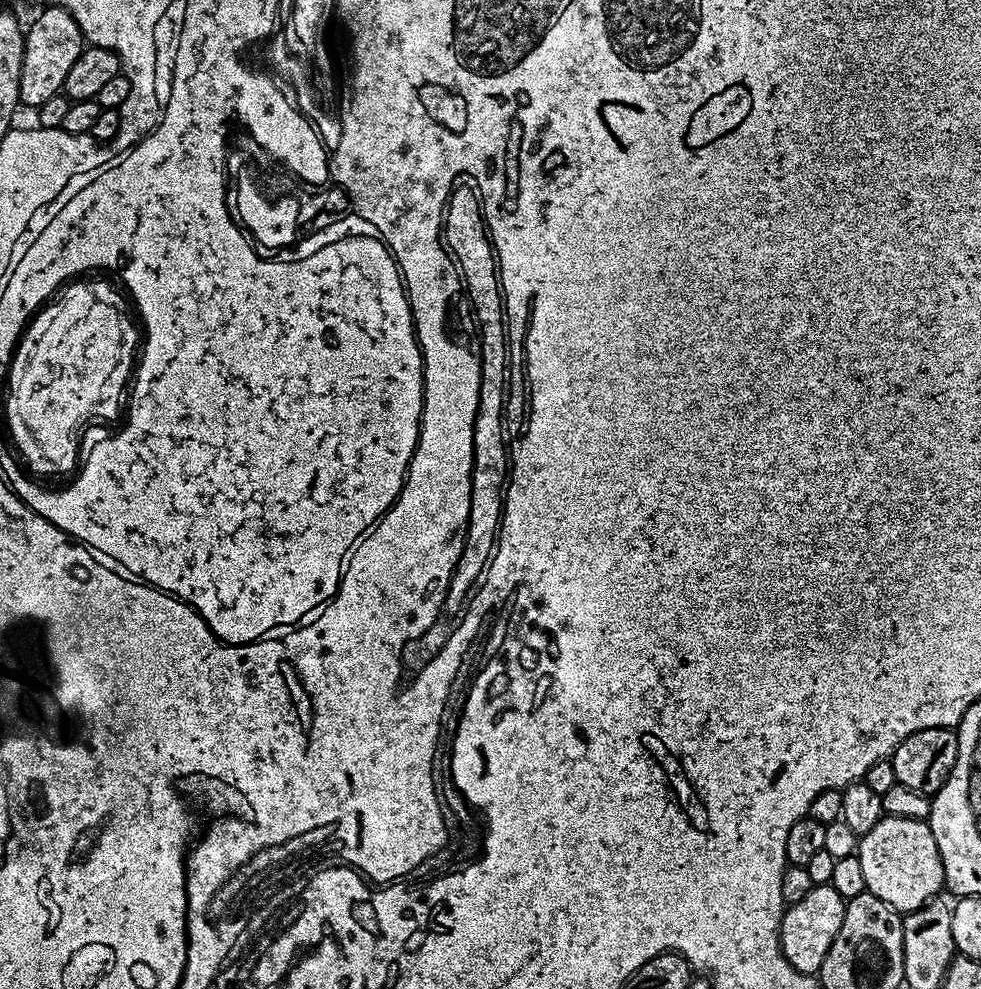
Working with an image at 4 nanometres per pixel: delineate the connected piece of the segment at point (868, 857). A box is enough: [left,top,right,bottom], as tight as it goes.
[858,816,945,914]

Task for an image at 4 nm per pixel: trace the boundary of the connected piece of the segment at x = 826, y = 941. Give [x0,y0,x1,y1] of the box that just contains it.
[780,884,845,973]

